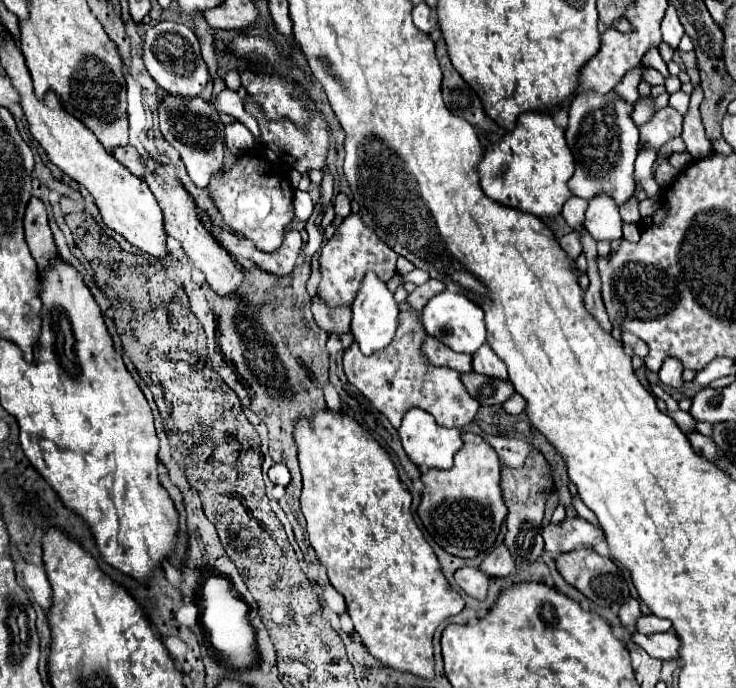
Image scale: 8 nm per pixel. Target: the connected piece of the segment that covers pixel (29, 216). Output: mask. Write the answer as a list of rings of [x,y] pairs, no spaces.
[[[31,198],[25,212],[23,226],[25,226],[25,240],[31,250],[31,256],[37,260],[39,268],[45,268],[57,256],[57,250],[47,222],[47,212],[41,200]]]

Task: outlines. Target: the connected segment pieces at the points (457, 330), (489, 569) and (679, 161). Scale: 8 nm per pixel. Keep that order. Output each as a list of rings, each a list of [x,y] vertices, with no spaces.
[[[443,290],[429,300],[429,304],[421,312],[421,322],[429,336],[437,338],[439,342],[443,342],[445,346],[457,352],[473,354],[485,344],[485,338],[487,338],[483,310],[471,300],[467,300],[463,294],[453,294],[449,290]]]
[[[499,544],[479,566],[489,576],[509,576],[515,570],[515,560],[505,544]]]
[[[681,152],[681,154],[673,154],[671,158],[669,158],[669,164],[673,166],[673,168],[679,168],[679,170],[683,170],[685,166],[689,166],[693,162],[693,158],[691,158],[691,154],[689,152]]]

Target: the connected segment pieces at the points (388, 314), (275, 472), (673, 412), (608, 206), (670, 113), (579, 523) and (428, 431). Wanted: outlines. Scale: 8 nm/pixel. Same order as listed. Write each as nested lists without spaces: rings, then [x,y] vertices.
[[[367,272],[365,278],[361,280],[359,292],[351,304],[353,308],[353,320],[351,320],[351,332],[355,336],[355,342],[359,344],[363,354],[371,354],[375,350],[383,350],[385,346],[389,346],[389,342],[395,336],[395,328],[397,328],[397,316],[399,316],[399,308],[397,302],[391,294],[391,290],[387,288],[387,284],[383,280],[377,278],[377,274]]]
[[[273,464],[273,466],[269,468],[269,480],[271,480],[273,484],[287,486],[289,480],[291,480],[291,474],[289,474],[289,470],[287,470],[285,464]]]
[[[651,384],[651,392],[667,404],[667,414],[677,422],[677,426],[679,426],[685,434],[691,432],[691,430],[695,430],[695,420],[693,420],[693,416],[691,416],[689,412],[683,412],[683,410],[679,408],[679,404],[677,404],[677,402],[667,394],[667,392],[661,390],[661,386]]]
[[[605,194],[589,202],[583,224],[595,242],[611,242],[621,238],[623,222],[619,216],[619,208],[611,198],[605,198]]]
[[[665,106],[653,116],[651,122],[639,128],[641,132],[639,142],[649,142],[649,146],[661,148],[667,140],[681,136],[681,126],[683,126],[683,114],[679,114],[671,106]]]
[[[569,514],[561,524],[547,524],[541,534],[545,540],[545,550],[553,558],[577,548],[595,548],[605,540],[601,528],[577,514]]]
[[[411,408],[403,416],[403,422],[401,422],[397,432],[401,436],[403,448],[405,448],[407,456],[411,458],[411,462],[417,464],[417,466],[425,466],[425,468],[451,468],[455,452],[463,446],[461,430],[459,428],[437,426],[435,418],[429,412],[421,410],[421,408]]]

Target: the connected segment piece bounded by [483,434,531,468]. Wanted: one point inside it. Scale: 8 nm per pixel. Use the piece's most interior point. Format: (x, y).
(511, 452)

